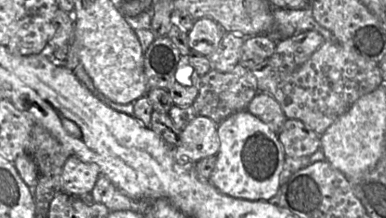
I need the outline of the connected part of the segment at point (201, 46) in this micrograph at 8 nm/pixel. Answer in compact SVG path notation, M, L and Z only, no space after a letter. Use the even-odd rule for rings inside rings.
M197 19L188 32L189 47L202 55L210 56L220 45L224 34L224 30L213 19Z

